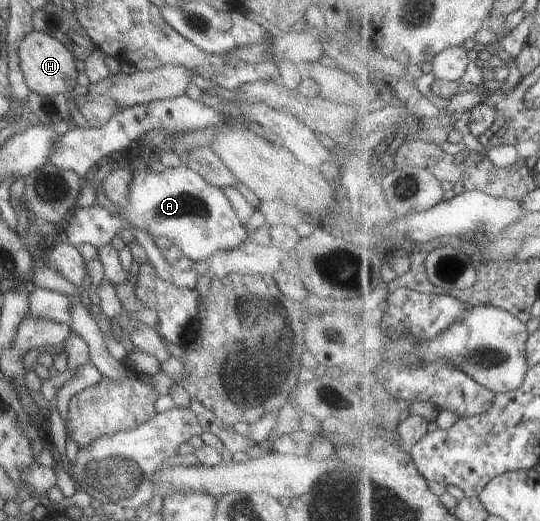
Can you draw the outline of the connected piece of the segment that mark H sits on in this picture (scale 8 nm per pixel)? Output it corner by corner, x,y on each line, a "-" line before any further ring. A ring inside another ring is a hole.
32,30
27,33
18,44
17,54
19,68
23,73
23,80
30,92
43,96
54,94
68,94
76,85
77,71
74,68
73,55
56,38
49,34

